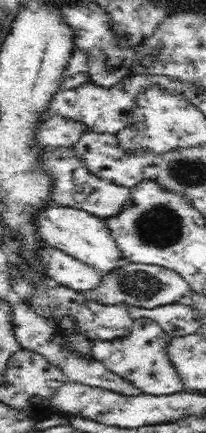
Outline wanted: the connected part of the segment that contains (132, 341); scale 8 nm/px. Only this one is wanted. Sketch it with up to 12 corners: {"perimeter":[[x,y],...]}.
{"perimeter":[[138,317],[95,360],[145,394],[184,391],[172,335]]}

